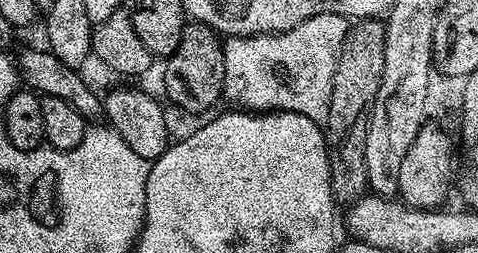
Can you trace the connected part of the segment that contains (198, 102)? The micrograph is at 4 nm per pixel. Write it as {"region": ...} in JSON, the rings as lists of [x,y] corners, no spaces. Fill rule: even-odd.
{"region":[[[188,23],[177,50],[166,61],[165,90],[170,100],[187,112],[201,112],[222,97],[225,58],[220,35],[206,24]]]}

